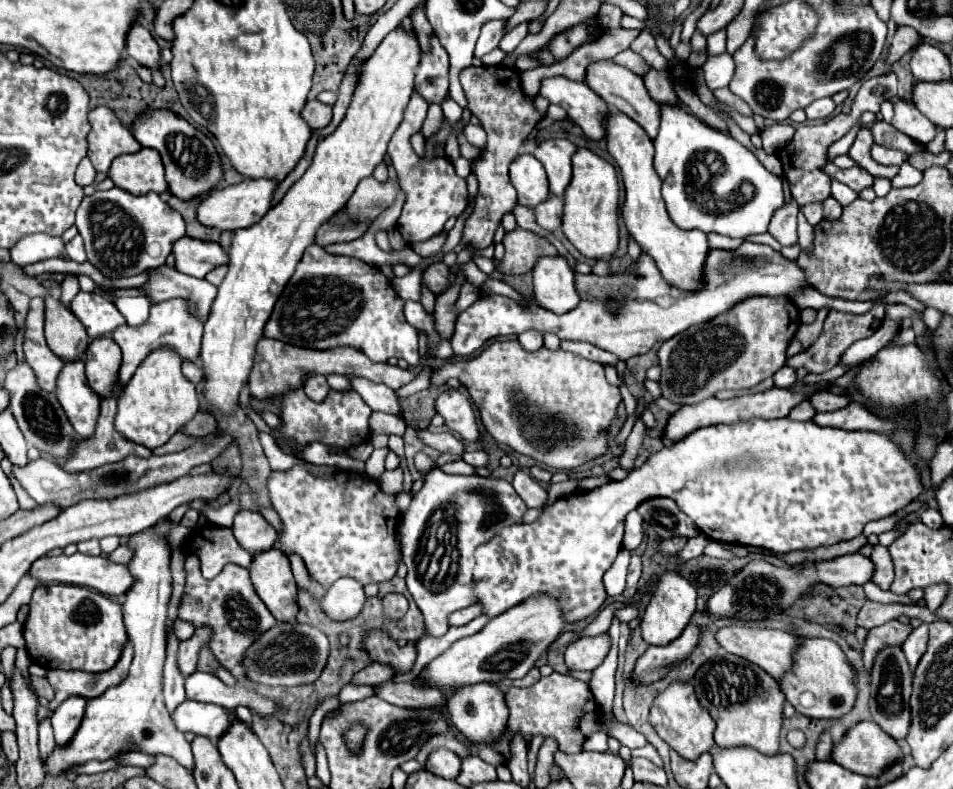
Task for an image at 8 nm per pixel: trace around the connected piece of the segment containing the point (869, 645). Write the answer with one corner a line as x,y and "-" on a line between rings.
891,620
883,626
877,626
873,630
869,630
865,646
863,646
863,662
865,662
865,670
871,672
873,662
877,658
877,654
887,648
887,646
903,646
903,642
907,640
907,636
913,632
911,624
901,624
899,620

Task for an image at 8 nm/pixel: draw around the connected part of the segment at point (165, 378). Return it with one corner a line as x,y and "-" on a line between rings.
159,348
141,362
117,402
115,430
129,442
157,448
183,428
199,410
195,386
181,374
181,360
171,348

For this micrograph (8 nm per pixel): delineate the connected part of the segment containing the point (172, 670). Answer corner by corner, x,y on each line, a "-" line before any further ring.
169,632
169,644
167,644
167,662
165,662
165,670
163,670
163,700
165,706
169,710
169,714
173,714
173,710
187,700
185,694
185,678
181,676
181,672
177,672
177,664
175,664
175,652
179,648
179,642
175,640
175,634

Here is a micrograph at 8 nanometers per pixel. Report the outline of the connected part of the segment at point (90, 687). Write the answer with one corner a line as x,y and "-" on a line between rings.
127,644
121,660
109,672
91,674
91,672
81,672
81,670
75,670
75,672
47,670
47,680
55,688
55,698
49,702
48,706
38,704
38,722
50,717
59,704
67,700
69,696
83,696
85,700
91,700
91,698
101,696
107,688
121,684
127,678
131,660
133,660
133,646

